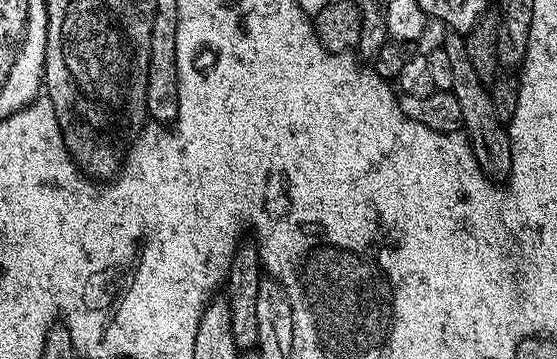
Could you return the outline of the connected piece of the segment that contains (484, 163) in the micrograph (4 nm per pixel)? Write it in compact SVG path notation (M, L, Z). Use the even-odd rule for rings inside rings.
M452 35L446 42L453 67L453 85L451 92L455 94L460 104L460 120L463 132L468 134L472 143L472 153L478 159L480 169L493 179L507 178L512 172L512 143L508 140L508 130L505 122L498 119L496 105L492 102L492 95L486 81L479 77L468 57L466 41L463 36Z

